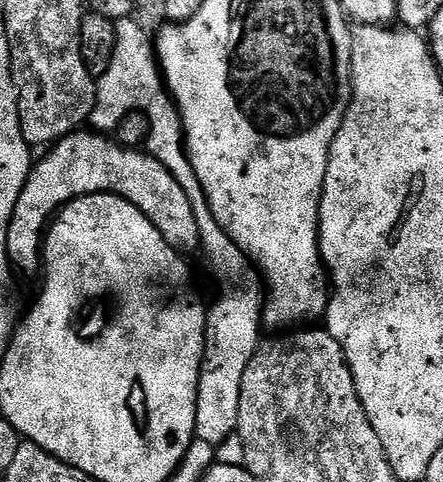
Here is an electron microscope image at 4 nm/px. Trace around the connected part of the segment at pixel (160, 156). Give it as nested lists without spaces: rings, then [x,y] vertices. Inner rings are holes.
[[[131,16],[114,23],[114,59],[108,72],[104,72],[104,76],[97,79],[98,97],[89,121],[94,122],[95,131],[110,132],[127,112],[146,114],[150,121],[150,138],[146,141],[145,149],[156,160],[160,160],[160,164],[164,164],[168,172],[172,172],[176,184],[184,188],[188,204],[192,204],[192,212],[196,216],[199,256],[201,255],[207,272],[220,281],[221,290],[220,298],[208,310],[207,350],[202,362],[202,379],[198,385],[194,433],[199,443],[207,442],[210,446],[218,446],[223,442],[216,452],[215,461],[219,465],[243,466],[246,462],[244,444],[236,435],[240,388],[244,372],[262,343],[260,330],[264,328],[264,292],[259,283],[257,285],[250,282],[250,276],[244,268],[248,264],[246,255],[231,240],[226,230],[220,228],[219,222],[208,208],[206,197],[200,188],[200,180],[196,180],[196,172],[192,172],[190,161],[186,158],[182,116],[160,73],[151,35],[150,38],[146,35],[145,28],[136,19],[137,17]]]

